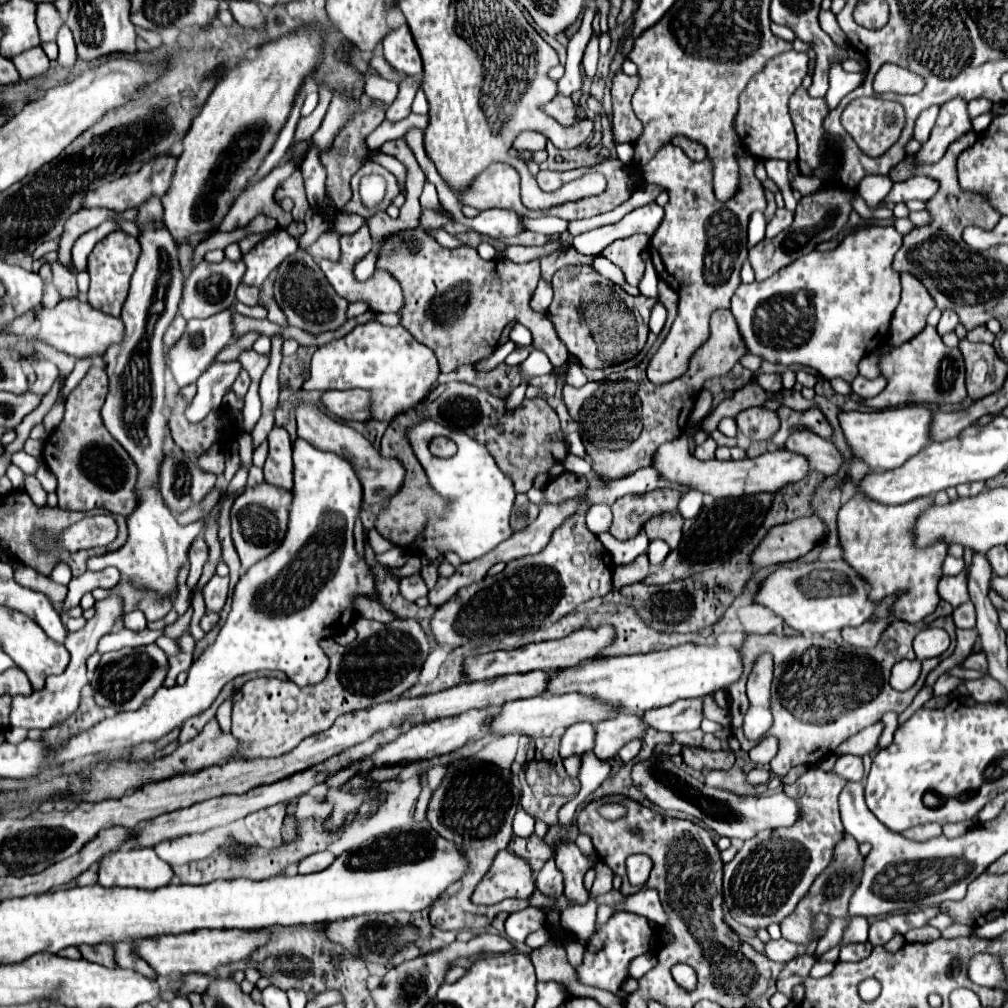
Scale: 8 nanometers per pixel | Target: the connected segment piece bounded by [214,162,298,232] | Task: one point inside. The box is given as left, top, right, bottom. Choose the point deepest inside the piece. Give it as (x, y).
(259, 199)

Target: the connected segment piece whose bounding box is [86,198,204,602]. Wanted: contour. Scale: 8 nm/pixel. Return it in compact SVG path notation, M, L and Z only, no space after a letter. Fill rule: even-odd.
M150 198L148 202L144 202L144 206L140 206L138 212L138 226L140 226L140 244L142 244L142 256L138 260L136 272L132 276L130 282L130 292L128 298L124 302L122 308L122 322L126 326L126 334L124 340L120 344L112 344L106 352L104 352L104 364L106 364L106 372L110 378L110 392L106 396L106 402L102 406L102 420L104 426L108 428L108 432L122 444L122 448L130 454L130 458L136 462L138 468L138 482L136 482L136 510L126 518L128 520L128 542L110 554L104 556L92 556L86 562L86 568L92 572L100 572L108 566L114 566L120 570L122 576L130 578L130 584L136 590L150 590L156 592L160 600L172 600L176 598L176 590L178 590L178 574L182 570L182 566L188 566L188 548L192 544L192 540L202 532L204 522L198 520L194 524L188 526L180 526L174 518L174 514L170 512L170 508L164 504L164 498L160 494L160 462L164 460L164 438L166 438L166 416L164 416L164 370L166 370L166 358L164 358L164 346L162 346L162 336L166 332L166 328L170 326L170 322L174 320L176 312L178 312L178 302L182 296L182 270L180 270L180 260L178 260L178 246L176 240L172 238L172 234L164 228L162 222L162 204L160 198Z

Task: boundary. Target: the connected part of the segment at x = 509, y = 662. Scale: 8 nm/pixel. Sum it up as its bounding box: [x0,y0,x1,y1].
[464,624,616,680]

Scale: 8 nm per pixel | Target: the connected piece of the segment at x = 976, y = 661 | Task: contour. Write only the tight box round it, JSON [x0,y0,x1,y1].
[962,652,988,676]

